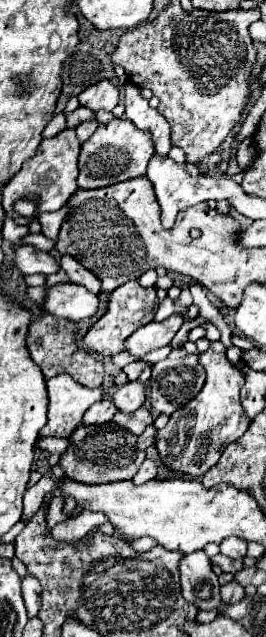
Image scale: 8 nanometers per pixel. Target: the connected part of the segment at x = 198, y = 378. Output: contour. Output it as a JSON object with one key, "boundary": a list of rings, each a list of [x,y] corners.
{"boundary":[[[184,348],[172,350],[166,360],[152,366],[150,378],[150,404],[156,414],[172,414],[184,404],[188,404],[204,386],[204,368],[198,364],[196,354],[188,354]]]}

